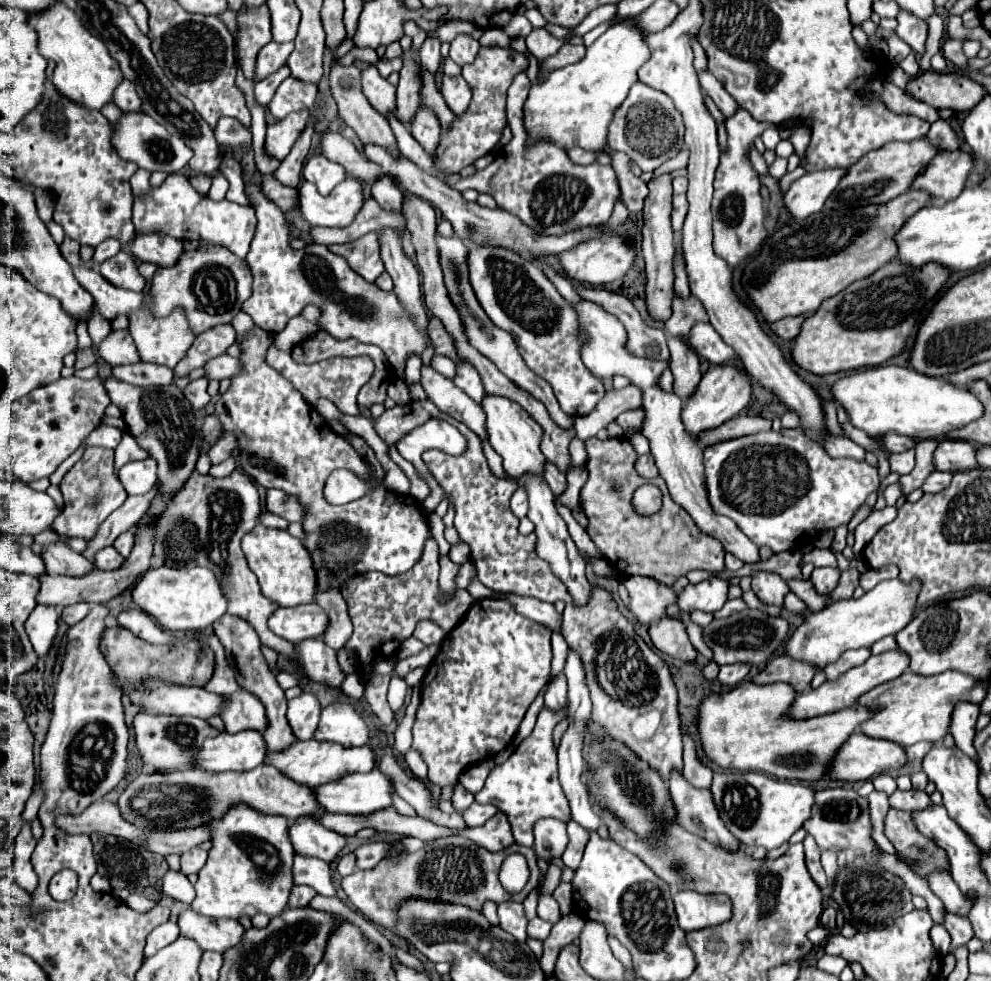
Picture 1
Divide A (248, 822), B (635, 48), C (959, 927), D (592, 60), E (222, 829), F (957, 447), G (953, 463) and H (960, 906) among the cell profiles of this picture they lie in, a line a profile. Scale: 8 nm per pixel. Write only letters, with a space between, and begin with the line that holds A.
A E
B D
C
F G
H

